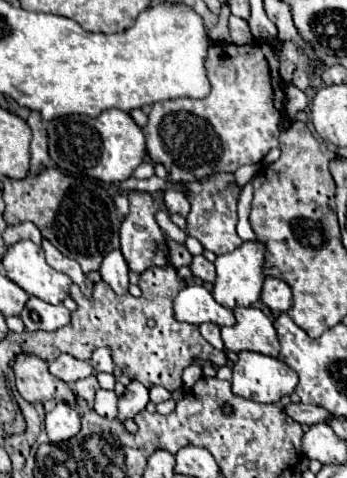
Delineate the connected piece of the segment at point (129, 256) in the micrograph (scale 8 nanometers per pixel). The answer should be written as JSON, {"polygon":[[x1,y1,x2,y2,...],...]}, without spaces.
{"polygon":[[129,191,127,199,129,199,129,215,121,225,121,251,129,269,141,275,147,267,167,267,169,265,167,243,161,227,155,221,155,213,157,213,155,201,151,199,149,193,141,193,141,191]]}

